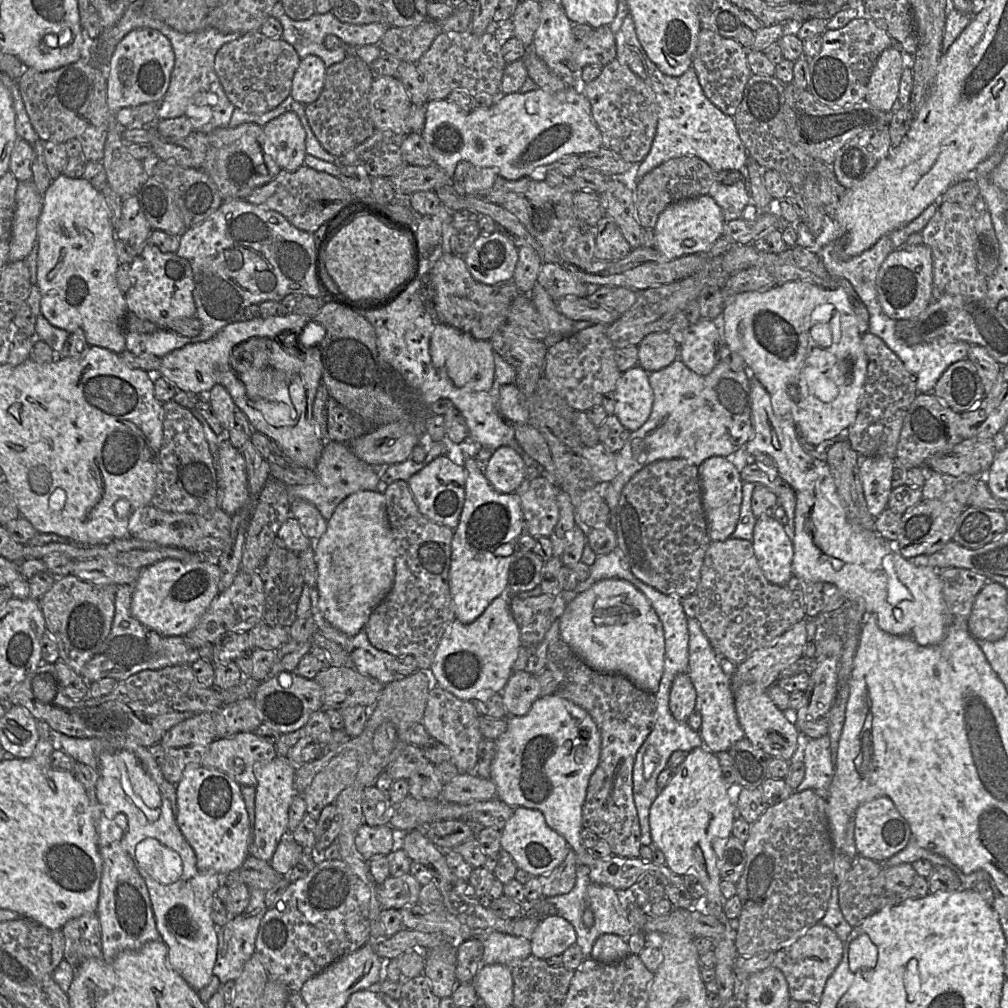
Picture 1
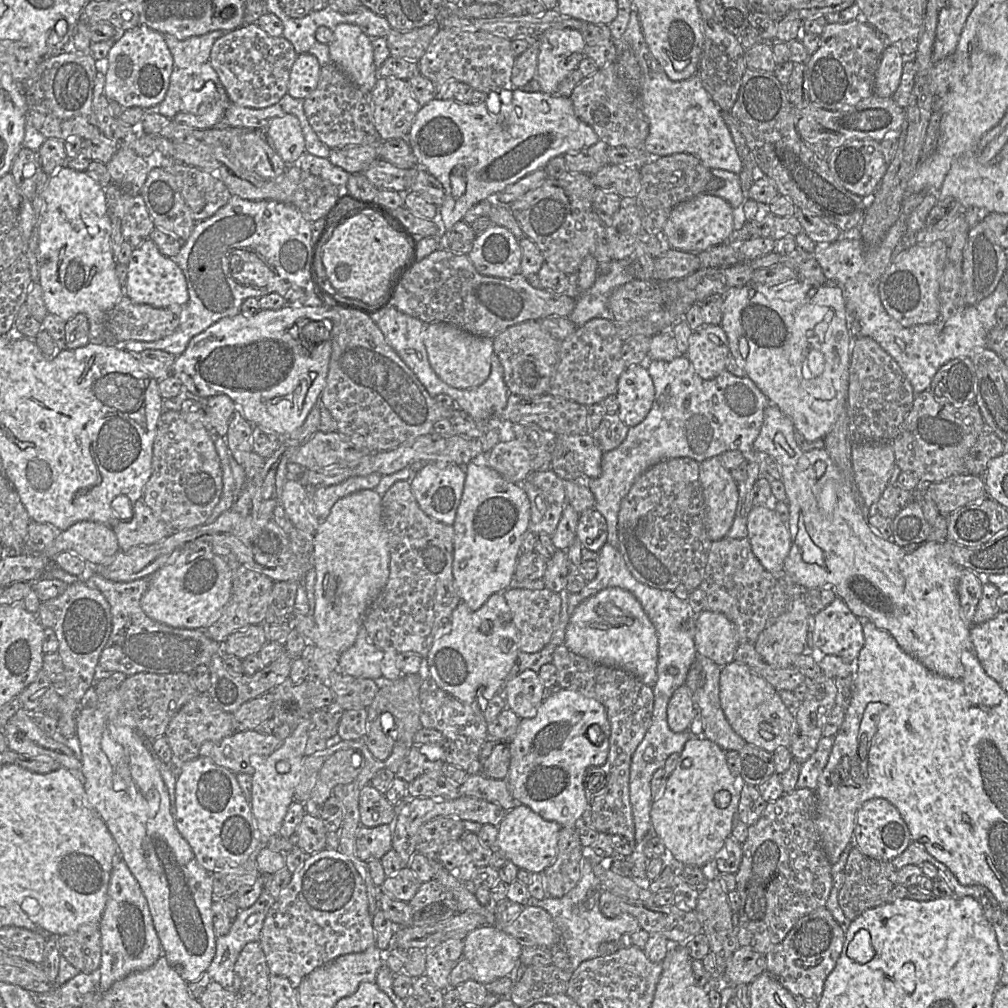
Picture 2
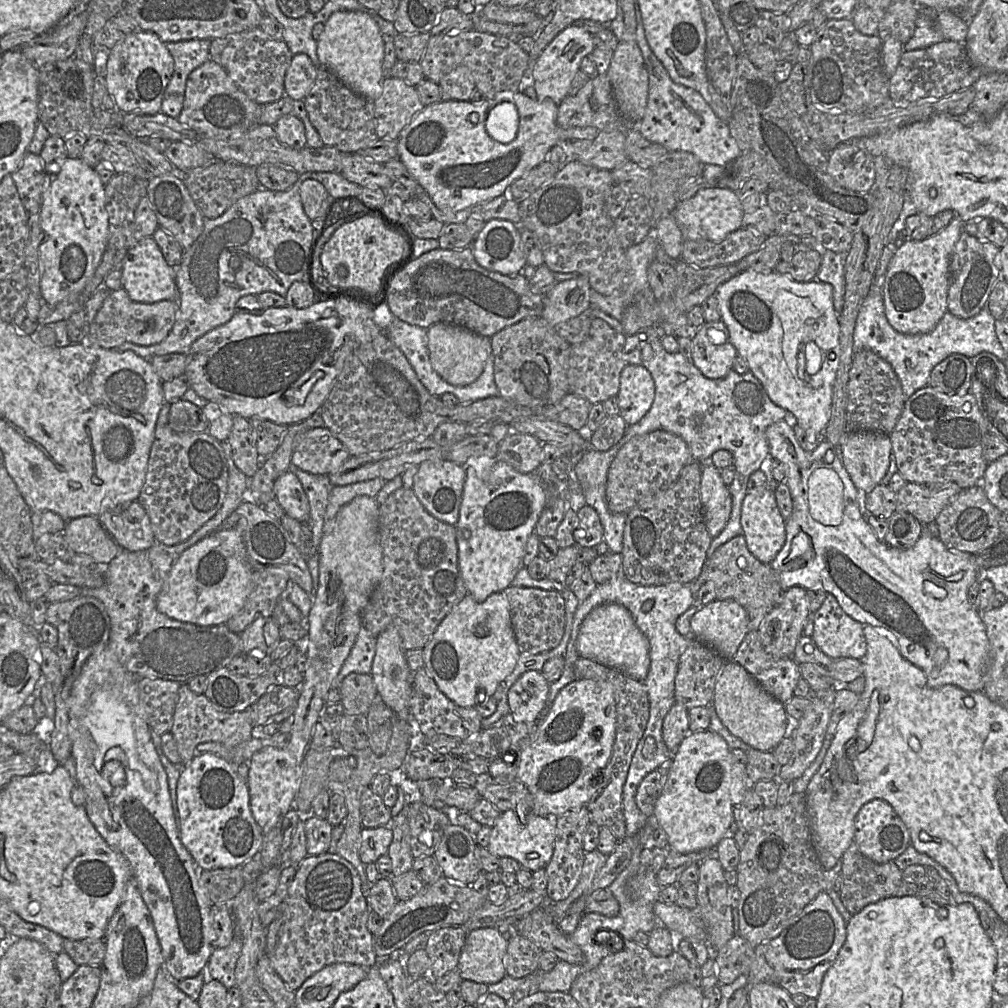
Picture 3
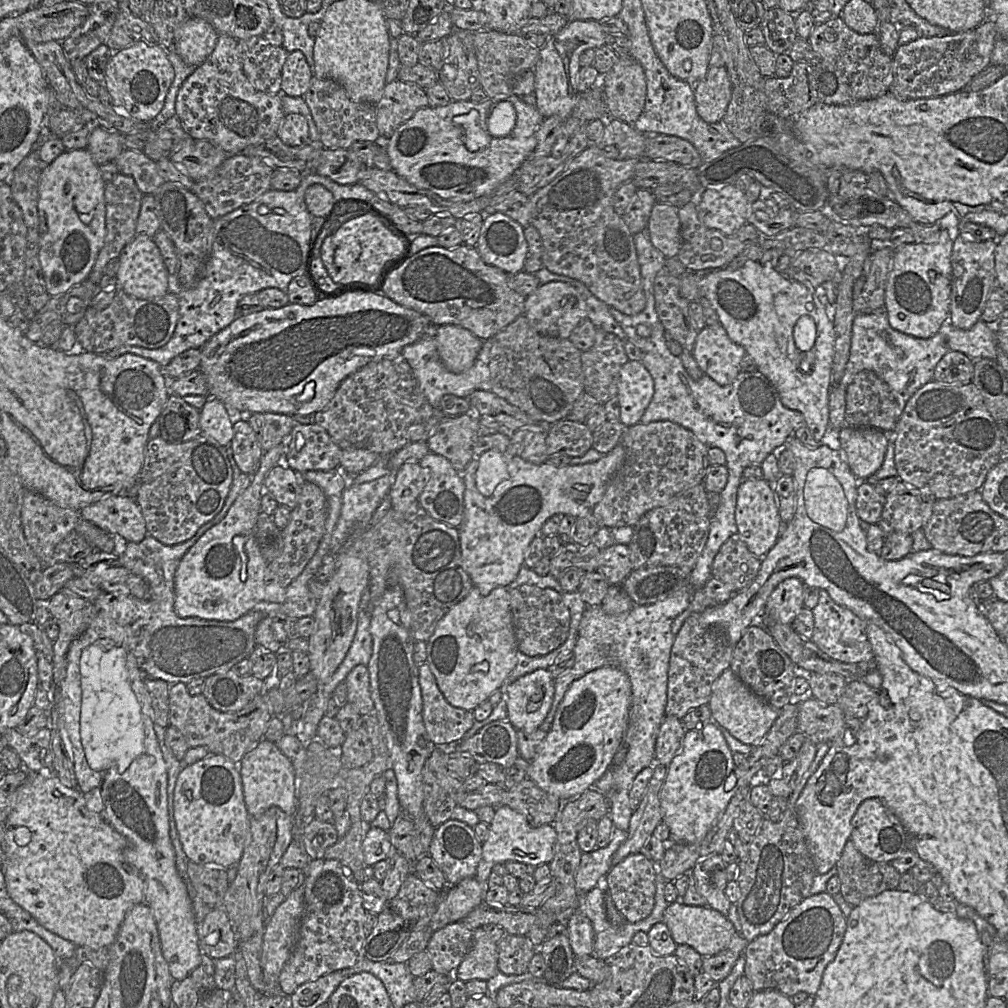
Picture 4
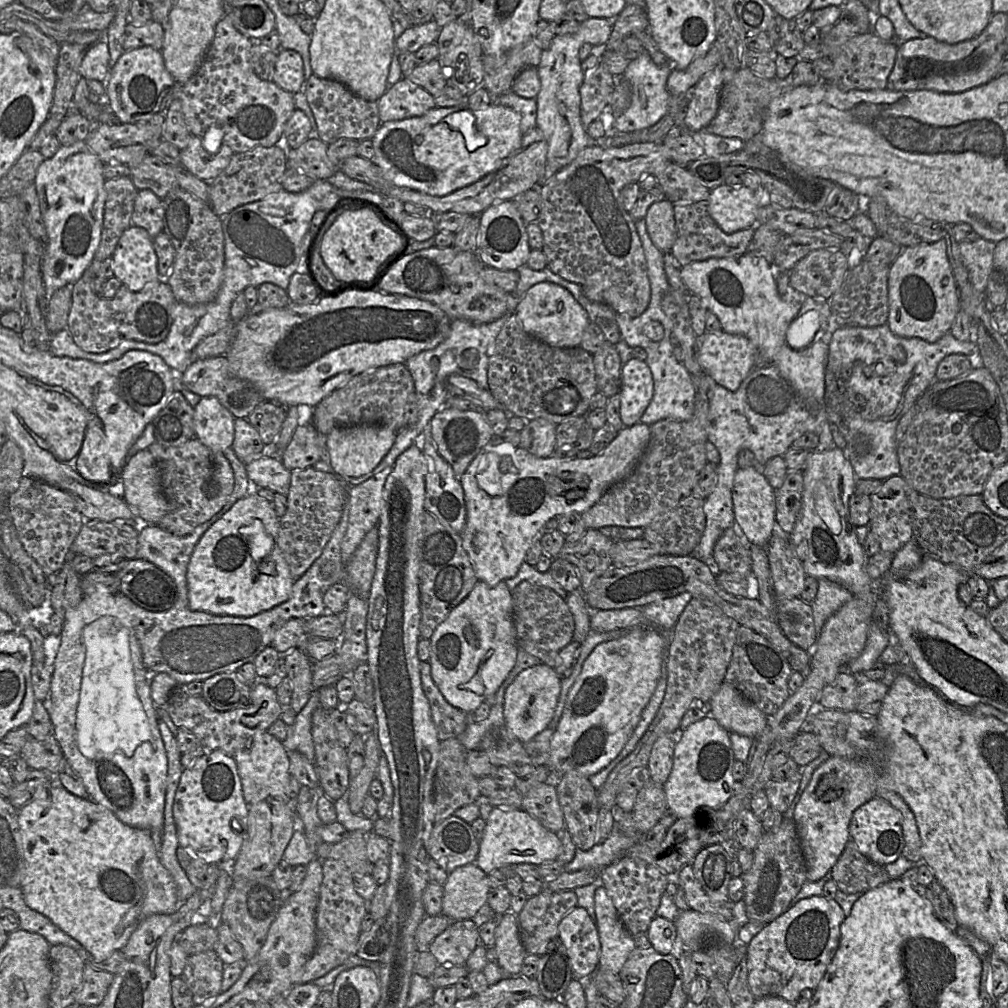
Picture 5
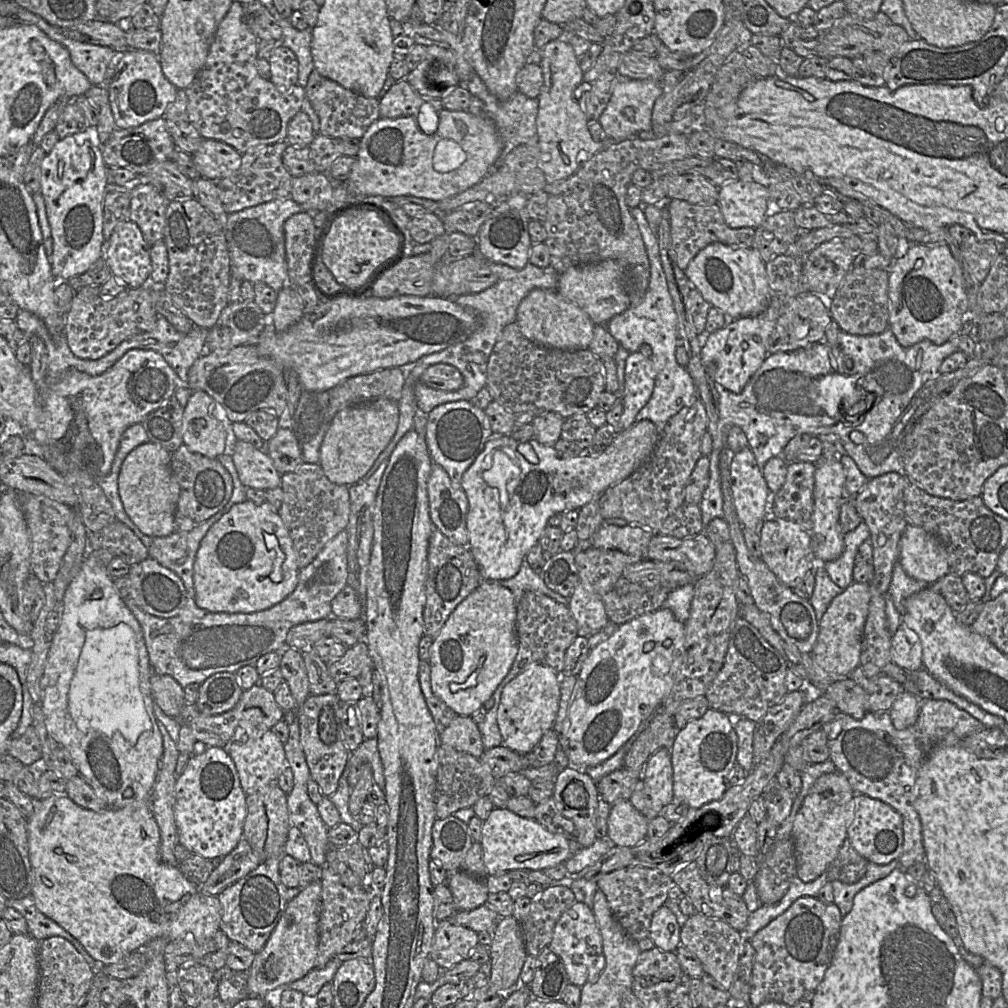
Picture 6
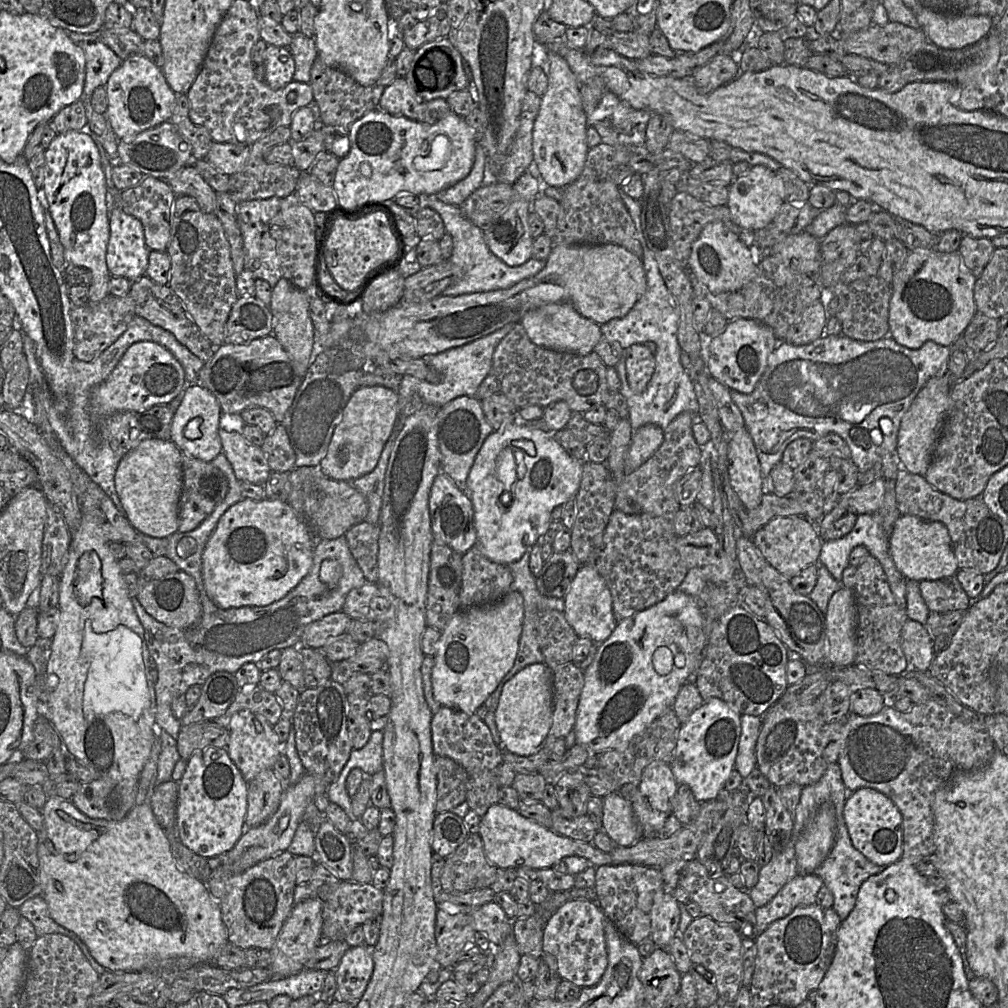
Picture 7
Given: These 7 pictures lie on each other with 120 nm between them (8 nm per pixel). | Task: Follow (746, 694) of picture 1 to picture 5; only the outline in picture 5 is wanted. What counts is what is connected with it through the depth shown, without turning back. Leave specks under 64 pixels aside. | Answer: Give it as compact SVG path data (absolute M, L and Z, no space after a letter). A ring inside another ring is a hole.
M728 682L721 683L710 704L711 716L728 732L753 739L768 724L767 715Z

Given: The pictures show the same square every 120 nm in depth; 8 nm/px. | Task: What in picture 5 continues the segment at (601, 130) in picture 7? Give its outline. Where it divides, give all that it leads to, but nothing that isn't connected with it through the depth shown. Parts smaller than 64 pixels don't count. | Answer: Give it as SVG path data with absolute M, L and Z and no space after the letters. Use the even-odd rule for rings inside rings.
M647 52L642 53L633 61L629 61L621 78L631 86L632 100L627 110L615 116L613 122L615 132L632 132L649 128L655 125L666 114L672 115L675 124L679 125L680 129L684 129L685 97L672 96L666 87L671 71L671 63L667 66L658 66L652 61Z

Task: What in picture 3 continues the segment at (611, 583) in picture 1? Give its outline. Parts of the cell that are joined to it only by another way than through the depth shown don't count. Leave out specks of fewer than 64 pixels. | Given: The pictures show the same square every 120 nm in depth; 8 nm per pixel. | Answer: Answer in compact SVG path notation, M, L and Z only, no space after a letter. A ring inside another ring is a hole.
M605 603L595 607L584 619L576 639L580 657L594 660L643 682L649 672L649 641L636 626L629 610L621 604Z

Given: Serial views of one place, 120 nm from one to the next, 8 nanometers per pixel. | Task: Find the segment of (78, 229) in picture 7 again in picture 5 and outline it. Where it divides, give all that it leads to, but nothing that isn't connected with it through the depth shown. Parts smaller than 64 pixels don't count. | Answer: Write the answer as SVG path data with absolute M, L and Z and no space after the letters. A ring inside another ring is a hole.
M77 141L70 146L61 145L55 155L44 159L38 168L34 183L48 236L48 243L44 247L41 272L48 293L52 294L55 290L65 285L73 285L78 281L91 264L99 248L106 202L104 166L105 164L86 141Z

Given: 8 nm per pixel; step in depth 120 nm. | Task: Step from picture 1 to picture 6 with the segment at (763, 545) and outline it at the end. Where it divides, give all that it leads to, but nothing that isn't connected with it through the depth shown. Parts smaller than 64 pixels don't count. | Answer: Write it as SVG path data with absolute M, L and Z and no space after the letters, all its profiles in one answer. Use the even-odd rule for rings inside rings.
M750 447L734 454L730 471L733 502L740 523L744 528L759 532L761 524L769 516L772 493Z

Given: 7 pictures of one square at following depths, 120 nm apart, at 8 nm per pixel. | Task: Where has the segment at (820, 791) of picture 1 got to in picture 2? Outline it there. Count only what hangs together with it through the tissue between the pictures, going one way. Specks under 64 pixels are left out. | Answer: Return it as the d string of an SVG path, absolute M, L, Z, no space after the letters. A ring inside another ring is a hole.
M821 737L815 752L803 763L800 764L800 771L796 788L808 788L815 791L818 784L818 777L827 764L834 737Z

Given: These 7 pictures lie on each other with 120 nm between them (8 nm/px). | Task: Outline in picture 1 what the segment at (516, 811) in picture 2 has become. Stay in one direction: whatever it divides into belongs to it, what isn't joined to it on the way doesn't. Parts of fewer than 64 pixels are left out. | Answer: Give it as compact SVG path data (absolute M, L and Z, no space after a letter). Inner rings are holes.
M522 806L514 808L512 816L501 830L500 843L501 849L511 855L517 868L532 876L555 869L563 862L570 848L564 837L547 825L540 810Z

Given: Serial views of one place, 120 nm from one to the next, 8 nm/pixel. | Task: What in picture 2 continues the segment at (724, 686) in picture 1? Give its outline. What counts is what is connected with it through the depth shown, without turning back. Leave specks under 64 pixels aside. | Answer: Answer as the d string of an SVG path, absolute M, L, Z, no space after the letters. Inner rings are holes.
M698 654L696 659L703 667L703 685L693 693L695 705L702 715L703 736L724 751L739 751L746 741L733 730L720 704L719 686L722 666Z

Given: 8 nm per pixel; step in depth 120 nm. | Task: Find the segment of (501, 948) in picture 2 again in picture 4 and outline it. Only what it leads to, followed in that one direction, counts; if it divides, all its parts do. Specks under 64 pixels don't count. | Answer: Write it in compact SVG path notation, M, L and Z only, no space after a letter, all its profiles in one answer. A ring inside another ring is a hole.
M483 927L474 930L472 948L454 973L454 977L469 980L488 981L499 971L498 948Z

